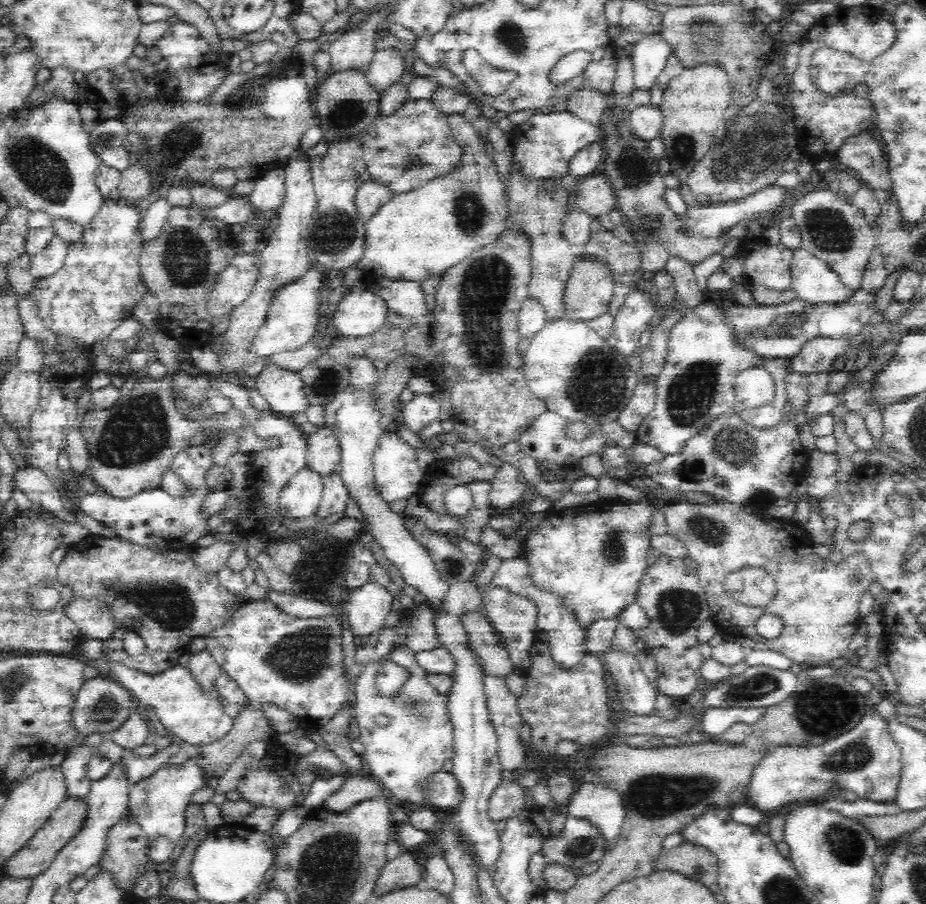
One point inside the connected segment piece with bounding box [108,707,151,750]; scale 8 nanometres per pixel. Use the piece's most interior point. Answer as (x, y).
(133, 733)

